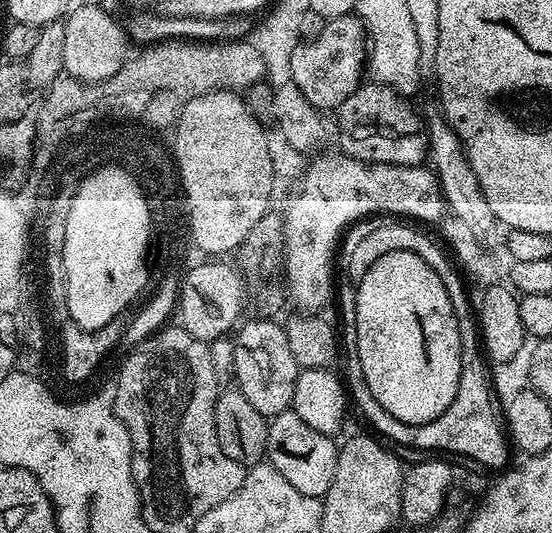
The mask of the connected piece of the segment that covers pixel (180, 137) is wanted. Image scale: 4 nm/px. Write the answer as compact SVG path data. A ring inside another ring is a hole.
M236 91L205 92L187 102L175 123L177 137L171 143L177 166L188 184L193 208L194 238L192 243L205 252L236 250L255 222L270 211L269 199L275 191L271 155L266 129L251 114L244 99Z

